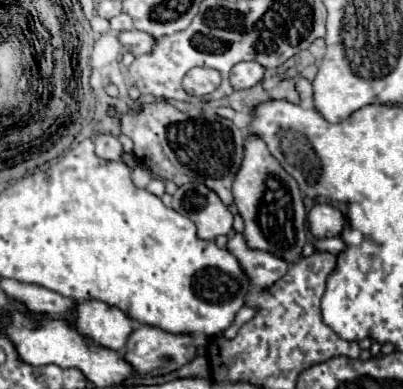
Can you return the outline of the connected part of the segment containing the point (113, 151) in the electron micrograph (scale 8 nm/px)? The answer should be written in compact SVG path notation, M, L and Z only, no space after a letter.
M106 133L106 135L98 135L94 139L96 143L96 155L102 157L102 159L108 159L108 161L120 161L122 157L122 145L118 141L118 137Z

